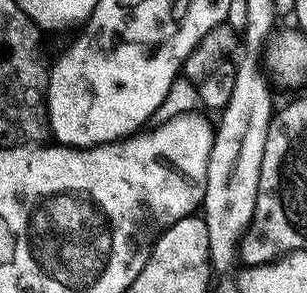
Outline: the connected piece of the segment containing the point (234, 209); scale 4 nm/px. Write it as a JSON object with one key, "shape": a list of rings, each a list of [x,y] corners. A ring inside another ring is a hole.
{"shape":[[[246,58],[237,63],[234,72],[234,87],[232,88],[232,100],[220,112],[222,118],[216,122],[214,130],[214,147],[208,160],[208,172],[206,173],[206,190],[202,193],[201,213],[208,224],[208,252],[210,253],[210,265],[215,271],[226,274],[234,266],[238,258],[238,241],[247,237],[246,229],[251,229],[256,208],[256,196],[258,195],[258,181],[260,180],[260,164],[264,156],[264,140],[268,136],[270,119],[275,113],[274,98],[270,95],[270,86],[266,83],[267,75],[263,67],[254,58]]]}

